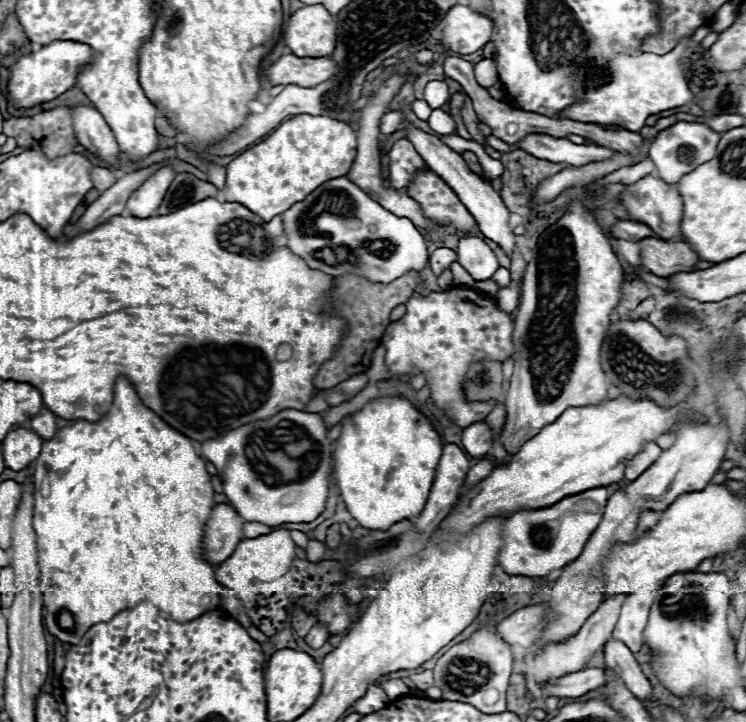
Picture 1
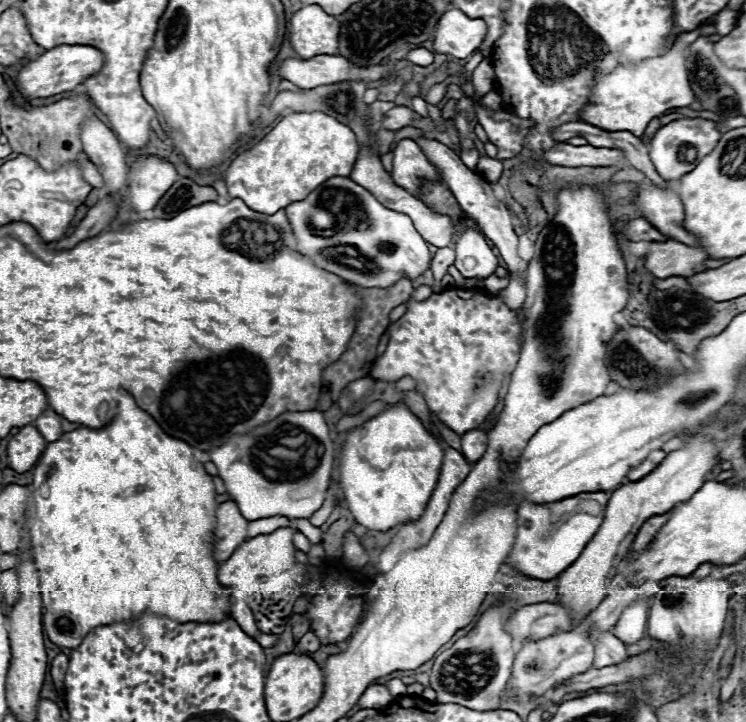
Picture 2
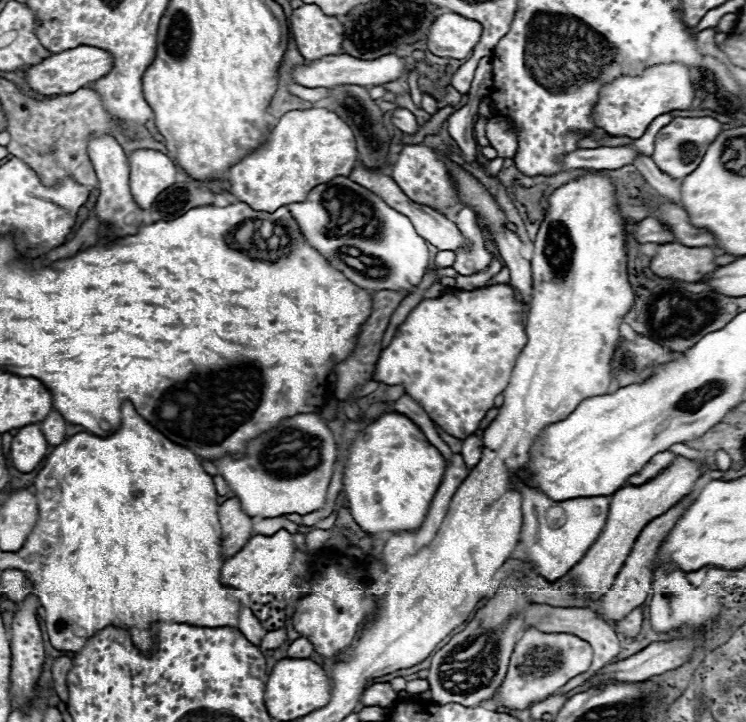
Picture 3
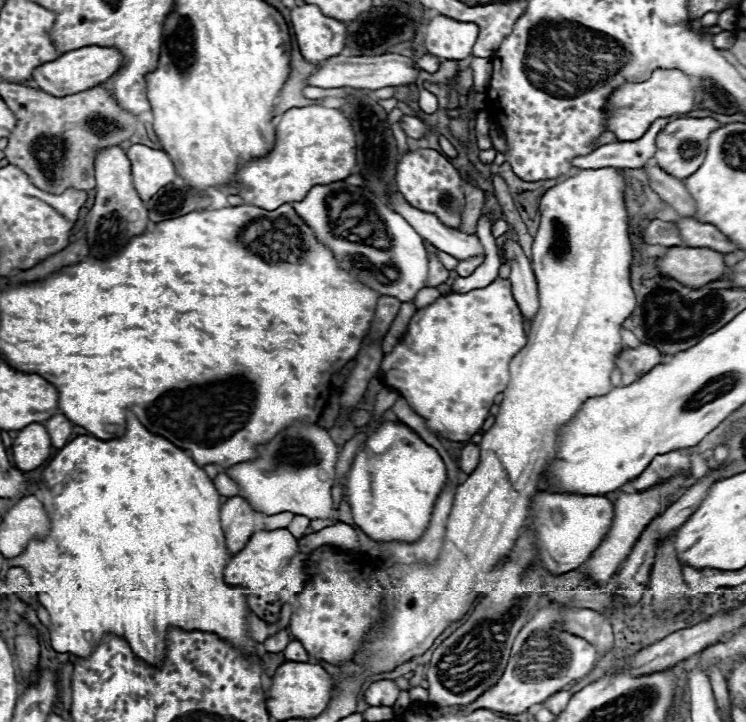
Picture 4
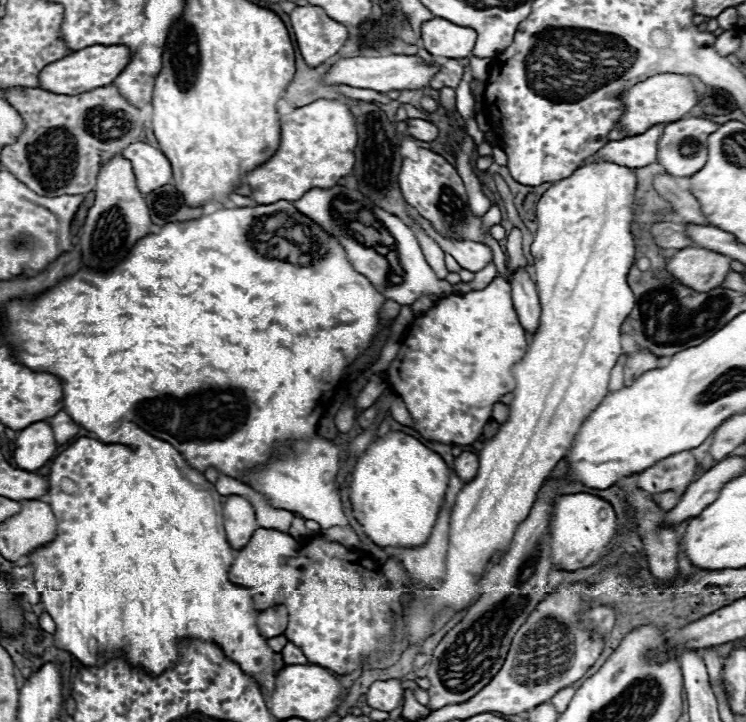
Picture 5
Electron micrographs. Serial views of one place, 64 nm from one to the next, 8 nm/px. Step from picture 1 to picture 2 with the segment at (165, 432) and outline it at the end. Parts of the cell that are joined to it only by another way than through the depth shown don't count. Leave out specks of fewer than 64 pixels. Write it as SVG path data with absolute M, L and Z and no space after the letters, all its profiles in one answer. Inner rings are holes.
M120 390L120 400L116 408L116 416L110 424L102 428L76 428L72 432L64 432L60 440L46 444L46 450L42 452L38 464L34 466L34 514L30 520L30 536L32 536L32 552L34 552L34 564L40 574L40 598L44 602L44 608L48 610L42 616L44 628L48 638L62 646L62 648L76 648L82 638L98 624L110 624L134 618L142 614L144 610L152 610L156 614L164 614L170 620L176 622L220 622L228 620L230 616L230 600L224 594L224 588L216 582L218 562L212 558L212 534L216 526L216 490L212 476L206 474L204 464L194 460L192 446L184 440L178 440L170 434L166 434L160 424L142 408L138 408L132 394L126 390ZM60 618L68 618L70 626L74 628L62 628Z

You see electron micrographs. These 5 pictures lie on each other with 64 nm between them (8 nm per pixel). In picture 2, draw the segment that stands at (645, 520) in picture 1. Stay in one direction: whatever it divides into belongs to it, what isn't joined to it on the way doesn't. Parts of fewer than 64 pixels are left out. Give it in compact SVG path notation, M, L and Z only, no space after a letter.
M658 514L658 516L648 518L648 520L640 526L640 530L638 530L638 534L636 534L636 540L634 540L634 544L632 544L634 552L644 550L644 548L654 540L656 532L666 524L668 518L670 518L670 516L664 516L664 514Z

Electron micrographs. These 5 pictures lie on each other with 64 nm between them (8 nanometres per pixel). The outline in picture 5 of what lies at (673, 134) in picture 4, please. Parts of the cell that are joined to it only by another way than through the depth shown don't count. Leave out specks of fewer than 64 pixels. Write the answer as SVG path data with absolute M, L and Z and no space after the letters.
M682 118L666 124L658 140L658 164L672 176L692 176L706 164L706 138L718 126L706 118Z

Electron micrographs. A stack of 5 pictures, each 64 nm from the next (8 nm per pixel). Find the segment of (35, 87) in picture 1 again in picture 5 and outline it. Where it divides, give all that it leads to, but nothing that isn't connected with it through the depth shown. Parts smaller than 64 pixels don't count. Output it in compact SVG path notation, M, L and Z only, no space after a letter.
M88 46L82 50L70 52L62 60L56 60L46 68L42 68L42 72L38 74L38 80L42 90L74 96L74 94L82 94L82 92L112 84L114 78L126 68L128 62L130 62L130 52L126 46Z

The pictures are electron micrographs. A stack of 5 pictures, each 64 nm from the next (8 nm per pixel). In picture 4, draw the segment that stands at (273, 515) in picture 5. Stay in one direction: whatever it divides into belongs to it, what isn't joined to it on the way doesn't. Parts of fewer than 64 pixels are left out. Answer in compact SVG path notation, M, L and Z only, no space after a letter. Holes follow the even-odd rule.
M218 474L216 478L214 478L214 484L216 484L216 488L218 488L218 492L222 494L222 496L234 496L234 494L238 494L238 486L226 476L226 474ZM282 512L282 514L274 514L274 516L266 516L266 514L260 514L262 516L262 520L266 522L266 526L272 530L276 530L276 528L288 528L288 524L292 522L292 518L286 514L286 512Z

